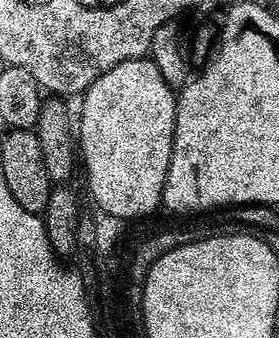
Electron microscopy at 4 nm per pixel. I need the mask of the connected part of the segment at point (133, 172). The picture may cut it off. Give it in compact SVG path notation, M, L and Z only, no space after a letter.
M144 56L134 58L133 60L125 60L121 64L117 64L113 68L109 68L109 72L105 72L101 76L97 76L97 80L93 80L93 84L81 95L83 107L80 108L79 114L77 110L77 150L81 155L81 166L87 169L87 190L91 193L91 198L96 202L98 209L118 220L125 218L143 218L146 214L151 214L155 209L160 209L163 200L163 189L165 188L165 180L169 172L169 164L171 163L171 153L173 152L173 136L175 135L175 103L177 101L176 91L165 80L165 76L161 76L161 72L157 72L157 64L151 61L150 57Z

